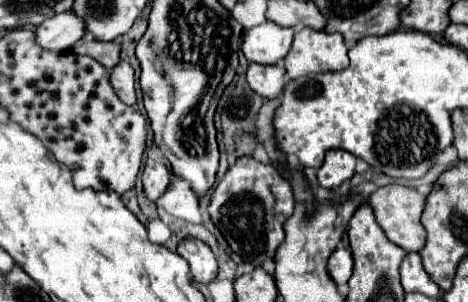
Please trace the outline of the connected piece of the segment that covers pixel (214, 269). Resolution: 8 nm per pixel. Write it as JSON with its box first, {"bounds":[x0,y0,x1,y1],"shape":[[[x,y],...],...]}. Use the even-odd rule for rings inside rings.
{"bounds":[177,238,219,284],"shape":[[[185,238],[179,242],[177,252],[189,262],[191,276],[195,282],[209,284],[217,278],[217,274],[219,274],[217,260],[205,242],[201,242],[197,238]]]}

